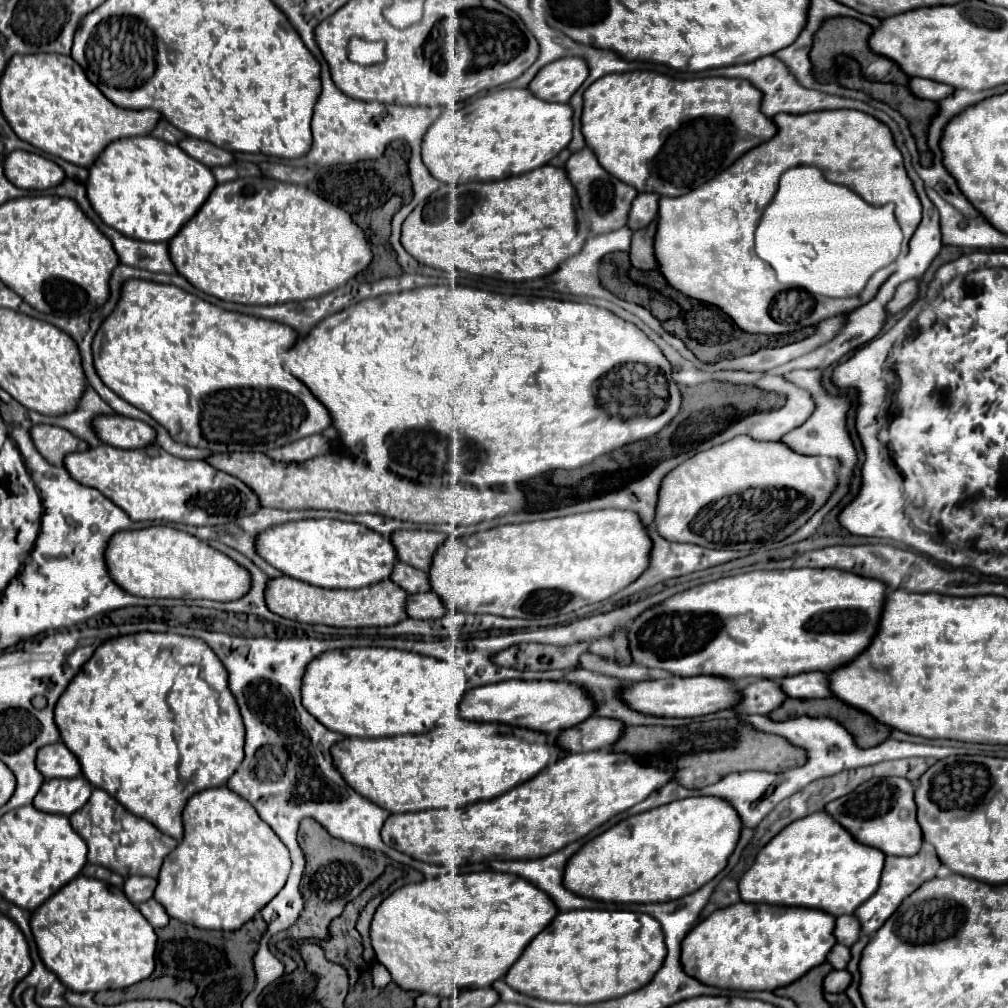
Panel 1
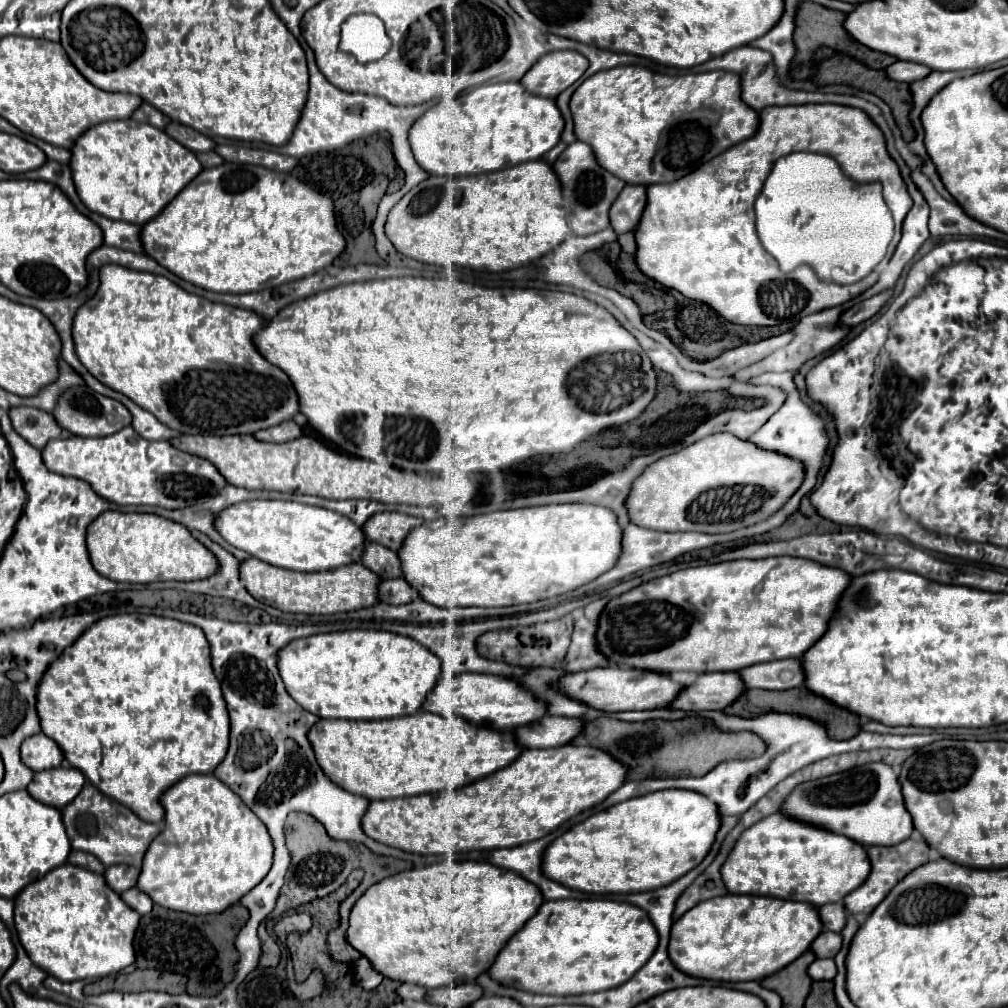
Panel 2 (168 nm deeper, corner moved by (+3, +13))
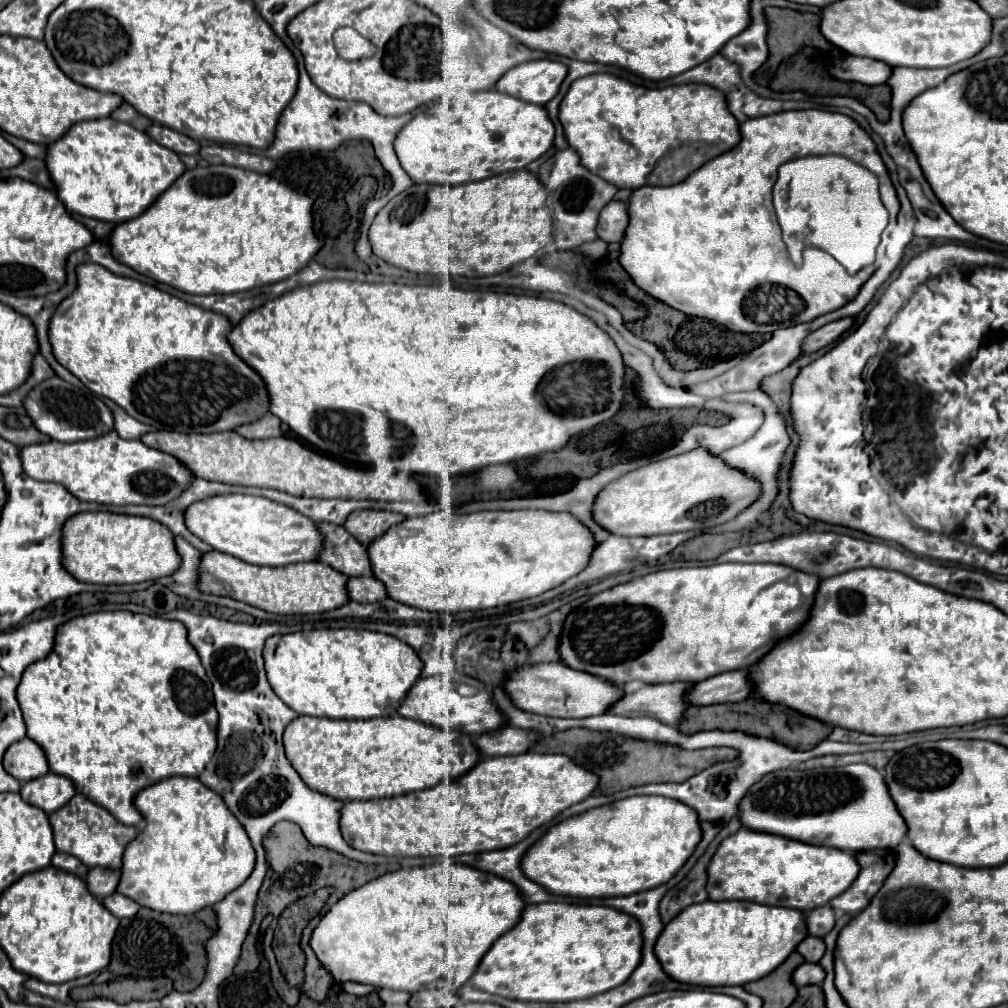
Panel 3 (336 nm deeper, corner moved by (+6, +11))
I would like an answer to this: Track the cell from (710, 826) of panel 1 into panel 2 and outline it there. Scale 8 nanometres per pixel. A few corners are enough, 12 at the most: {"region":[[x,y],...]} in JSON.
{"region":[[655,791],[573,825],[543,871],[651,891],[711,851],[719,807]]}

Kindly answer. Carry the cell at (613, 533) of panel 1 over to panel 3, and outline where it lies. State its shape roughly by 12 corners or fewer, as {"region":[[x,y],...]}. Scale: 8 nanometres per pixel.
{"region":[[570,513],[408,517],[368,545],[390,599],[458,613],[558,587]]}

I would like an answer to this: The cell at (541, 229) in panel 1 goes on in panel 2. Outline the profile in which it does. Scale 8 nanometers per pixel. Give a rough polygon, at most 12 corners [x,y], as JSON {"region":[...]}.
{"region":[[543,159],[429,177],[389,213],[407,257],[503,273],[569,233]]}

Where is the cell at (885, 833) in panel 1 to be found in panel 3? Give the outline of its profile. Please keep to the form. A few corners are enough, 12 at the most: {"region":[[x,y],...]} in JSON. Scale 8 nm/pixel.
{"region":[[866,763],[768,773],[754,831],[842,851],[892,849],[906,823]]}

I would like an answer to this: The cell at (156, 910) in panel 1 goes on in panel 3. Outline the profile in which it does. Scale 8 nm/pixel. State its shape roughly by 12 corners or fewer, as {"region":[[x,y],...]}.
{"region":[[120,893],[102,899],[118,919],[134,917],[140,905]]}

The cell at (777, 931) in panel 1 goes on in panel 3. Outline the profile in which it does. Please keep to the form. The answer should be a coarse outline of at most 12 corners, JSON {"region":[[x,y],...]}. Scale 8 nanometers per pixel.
{"region":[[704,901],[656,941],[672,979],[746,985],[808,935],[804,913]]}

